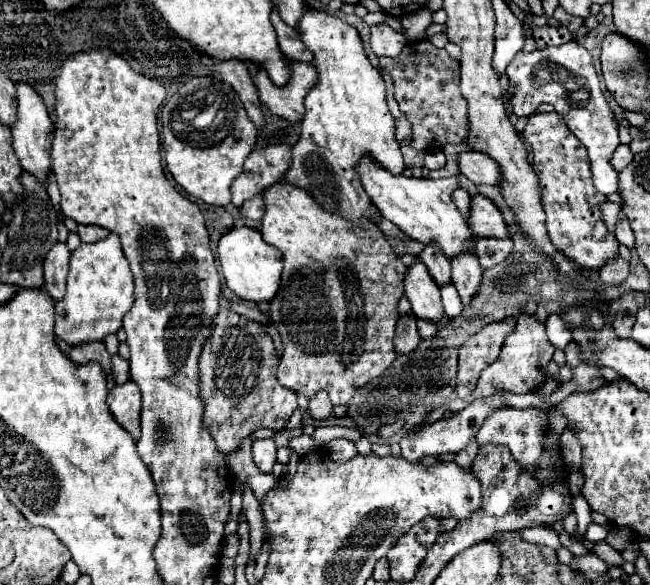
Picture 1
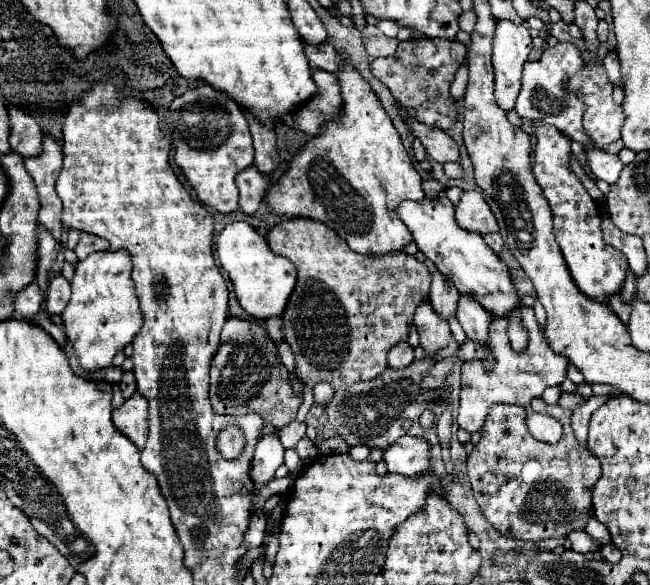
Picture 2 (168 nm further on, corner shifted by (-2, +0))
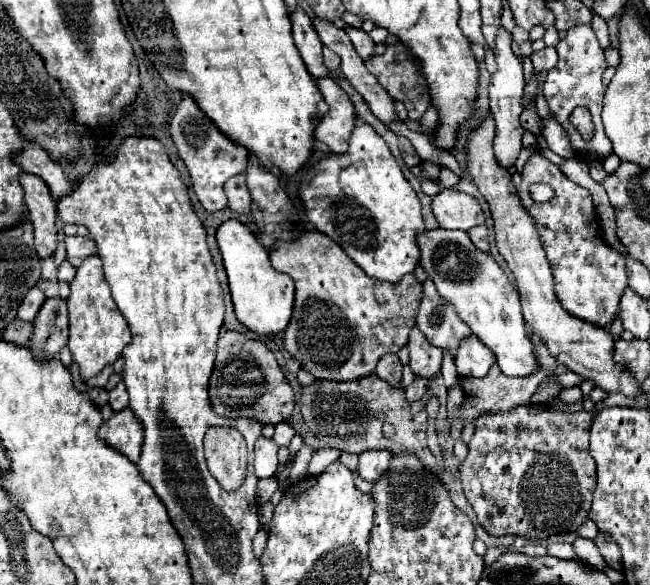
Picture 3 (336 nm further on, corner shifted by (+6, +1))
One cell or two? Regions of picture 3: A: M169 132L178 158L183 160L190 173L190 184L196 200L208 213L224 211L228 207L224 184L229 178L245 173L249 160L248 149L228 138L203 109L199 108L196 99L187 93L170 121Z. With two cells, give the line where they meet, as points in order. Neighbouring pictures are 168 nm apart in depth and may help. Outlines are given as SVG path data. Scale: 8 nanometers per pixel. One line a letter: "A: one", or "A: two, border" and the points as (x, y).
A: one

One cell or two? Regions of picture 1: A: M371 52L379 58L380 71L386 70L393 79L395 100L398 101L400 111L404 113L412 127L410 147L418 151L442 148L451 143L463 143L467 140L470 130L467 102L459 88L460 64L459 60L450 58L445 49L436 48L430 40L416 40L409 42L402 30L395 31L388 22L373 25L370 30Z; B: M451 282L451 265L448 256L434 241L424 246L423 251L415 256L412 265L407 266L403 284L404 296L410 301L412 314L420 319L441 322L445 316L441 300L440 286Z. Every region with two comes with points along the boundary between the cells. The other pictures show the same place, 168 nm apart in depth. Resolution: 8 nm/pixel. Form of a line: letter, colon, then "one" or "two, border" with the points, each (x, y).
A: two, border (408, 41), (396, 56), (382, 55), (378, 57)
B: two, border (418, 255), (428, 274), (439, 286)

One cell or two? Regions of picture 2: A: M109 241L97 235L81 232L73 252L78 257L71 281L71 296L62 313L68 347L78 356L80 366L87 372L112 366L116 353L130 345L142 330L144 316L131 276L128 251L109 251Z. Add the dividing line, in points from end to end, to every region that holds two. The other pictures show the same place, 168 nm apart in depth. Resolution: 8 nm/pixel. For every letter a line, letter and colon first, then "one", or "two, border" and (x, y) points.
A: two, border (108, 250), (94, 251), (79, 260)

